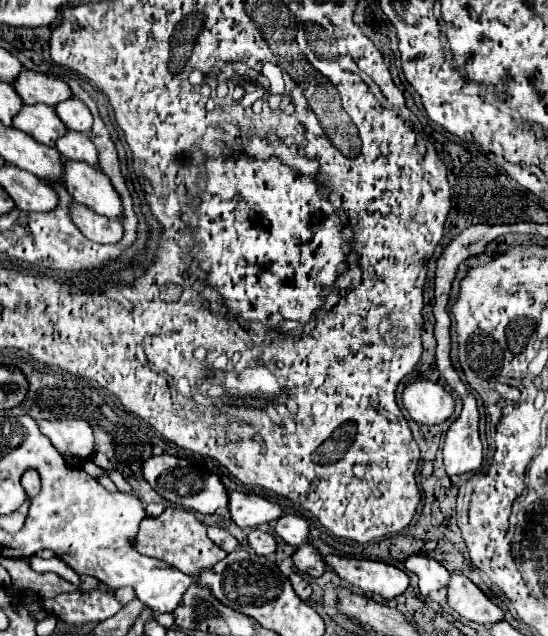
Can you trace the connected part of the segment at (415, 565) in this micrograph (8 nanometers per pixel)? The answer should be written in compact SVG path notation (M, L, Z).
M409 556L405 560L405 568L419 576L419 590L423 596L429 596L435 590L445 588L451 578L445 566L427 556Z

